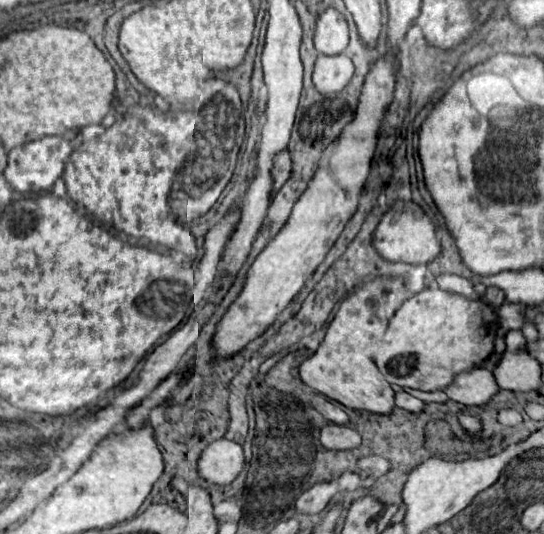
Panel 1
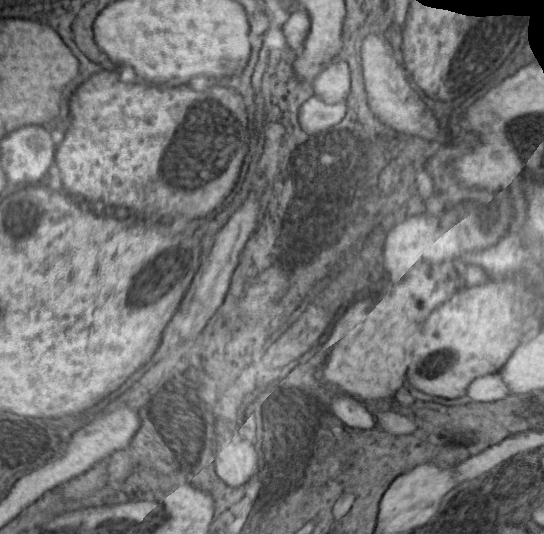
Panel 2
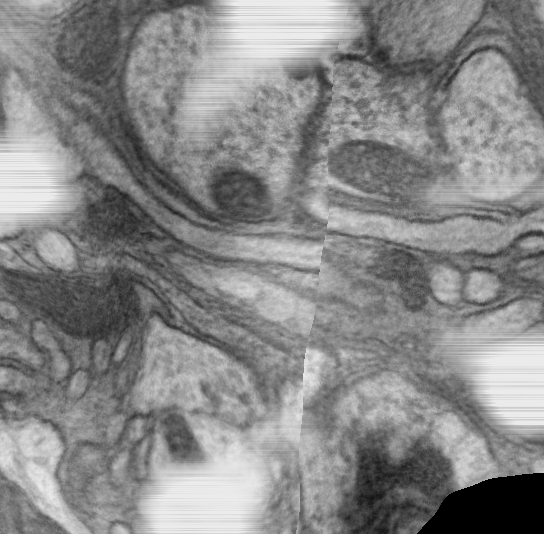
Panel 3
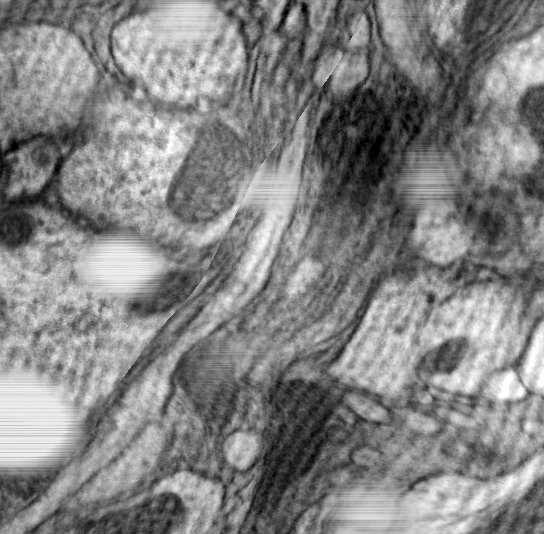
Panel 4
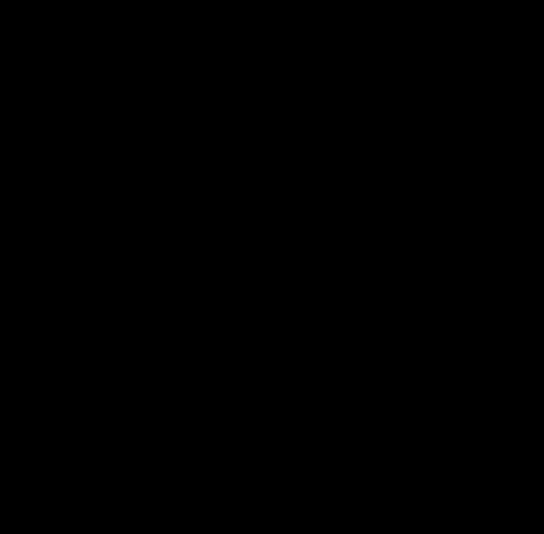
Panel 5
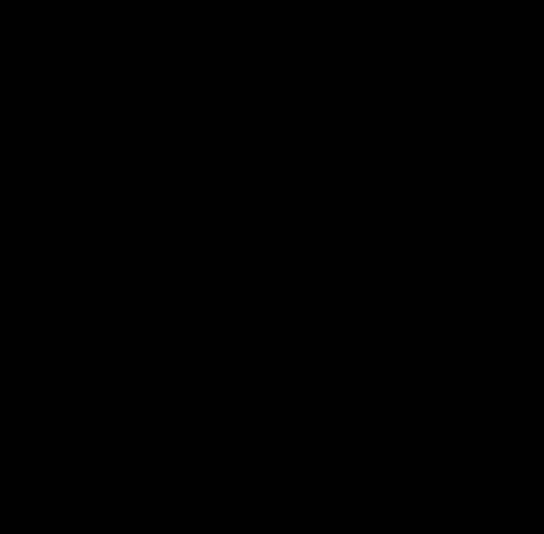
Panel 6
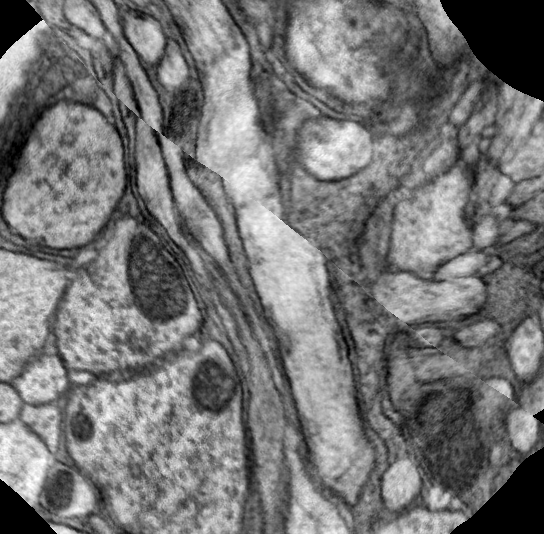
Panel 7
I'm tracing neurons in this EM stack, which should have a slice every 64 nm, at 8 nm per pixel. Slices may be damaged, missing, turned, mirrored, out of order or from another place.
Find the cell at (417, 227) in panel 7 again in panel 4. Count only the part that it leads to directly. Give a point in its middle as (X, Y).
(480, 326)

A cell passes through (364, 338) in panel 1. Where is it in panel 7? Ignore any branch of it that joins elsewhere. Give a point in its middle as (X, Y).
(403, 298)

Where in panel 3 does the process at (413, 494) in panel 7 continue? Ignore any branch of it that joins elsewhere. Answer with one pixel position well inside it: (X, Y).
(56, 251)

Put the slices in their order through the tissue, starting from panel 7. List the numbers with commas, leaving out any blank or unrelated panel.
7, 1, 3, 4, 2

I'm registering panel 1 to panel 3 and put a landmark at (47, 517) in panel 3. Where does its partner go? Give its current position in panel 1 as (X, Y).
(500, 472)

